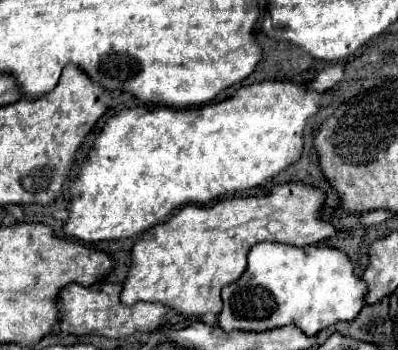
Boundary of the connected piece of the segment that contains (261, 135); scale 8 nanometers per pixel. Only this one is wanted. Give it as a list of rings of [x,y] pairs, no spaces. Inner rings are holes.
[[[261,81],[239,87],[229,99],[219,103],[205,103],[187,109],[123,109],[107,119],[95,141],[95,149],[89,153],[89,159],[83,163],[79,177],[69,189],[73,197],[69,219],[65,223],[65,235],[85,243],[129,239],[165,221],[181,205],[211,205],[217,199],[257,189],[301,157],[307,119],[331,103],[335,103],[333,95],[327,91],[311,91],[305,83]]]

